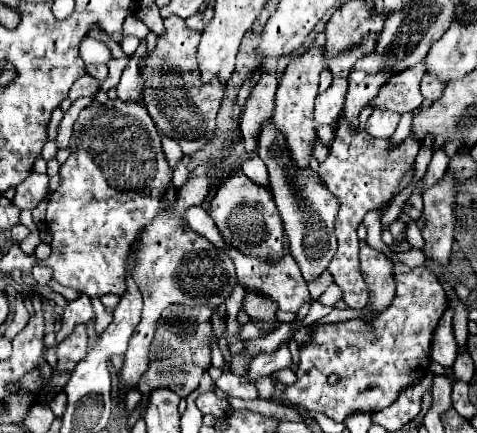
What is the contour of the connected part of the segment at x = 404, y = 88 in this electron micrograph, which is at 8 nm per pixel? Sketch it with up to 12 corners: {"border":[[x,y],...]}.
{"border":[[421,65],[391,77],[371,109],[411,111],[423,103]]}

